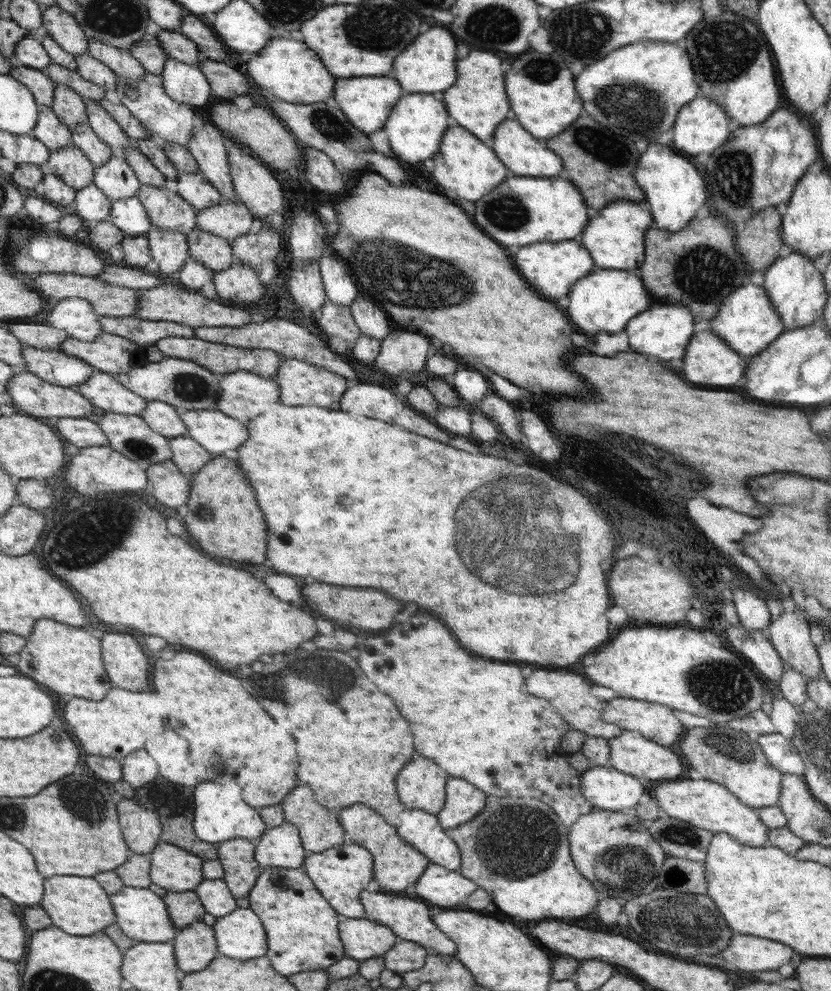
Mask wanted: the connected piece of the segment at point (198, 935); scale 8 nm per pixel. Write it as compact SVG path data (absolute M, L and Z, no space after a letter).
M203 921L179 929L172 944L179 969L188 974L203 971L220 956L214 928Z

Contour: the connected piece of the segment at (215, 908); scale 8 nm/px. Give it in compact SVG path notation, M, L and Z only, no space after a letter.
M204 879L193 891L198 893L208 914L212 914L217 919L238 908L236 898L232 896L228 885L222 879Z

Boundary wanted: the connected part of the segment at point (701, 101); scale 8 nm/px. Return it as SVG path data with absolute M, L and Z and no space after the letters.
M698 96L680 110L676 119L676 140L672 144L678 152L696 156L696 154L712 154L716 148L720 148L728 139L731 138L731 132L734 128L732 118L716 101L710 100L706 96Z

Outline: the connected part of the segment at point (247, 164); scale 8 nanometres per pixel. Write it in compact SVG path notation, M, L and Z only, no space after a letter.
M227 139L227 153L229 169L235 193L252 213L255 219L282 214L284 210L284 196L278 180L270 174L270 170L260 162L259 158L252 158L246 154L246 148Z

